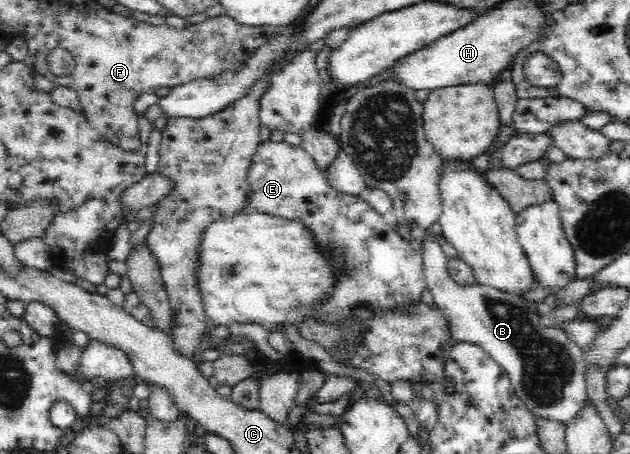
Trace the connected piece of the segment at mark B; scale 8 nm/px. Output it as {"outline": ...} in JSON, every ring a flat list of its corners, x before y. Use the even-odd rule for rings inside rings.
{"outline":[[424,237,421,253,424,264,423,275,425,275,427,288,432,294,435,306,441,310,444,321,447,322,448,334,444,342,439,346,442,357,449,357,451,348,456,343,475,343,508,373,515,396,525,404,534,418,538,417,543,421,552,421,556,425,565,426,573,421,583,411,583,407,588,405,585,367,582,349,579,348,579,344,573,338,569,338,569,334,563,328,541,325,538,315,528,307,527,301,523,299,521,294,511,294,511,292,501,291,501,289,491,285,477,283,462,286,451,281,445,271,445,259,447,257,434,237]]}

